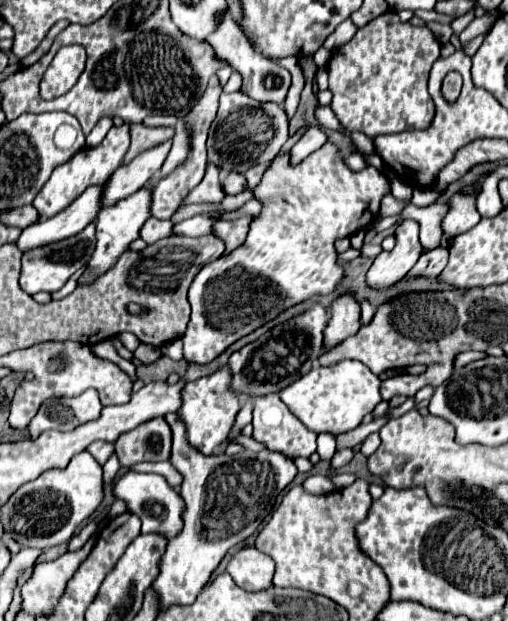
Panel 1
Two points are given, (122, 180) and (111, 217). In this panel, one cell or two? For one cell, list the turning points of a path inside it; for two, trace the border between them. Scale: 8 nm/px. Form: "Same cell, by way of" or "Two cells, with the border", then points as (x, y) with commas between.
Two cells, with the border (101, 209), (117, 204), (121, 199), (135, 194), (148, 183)

